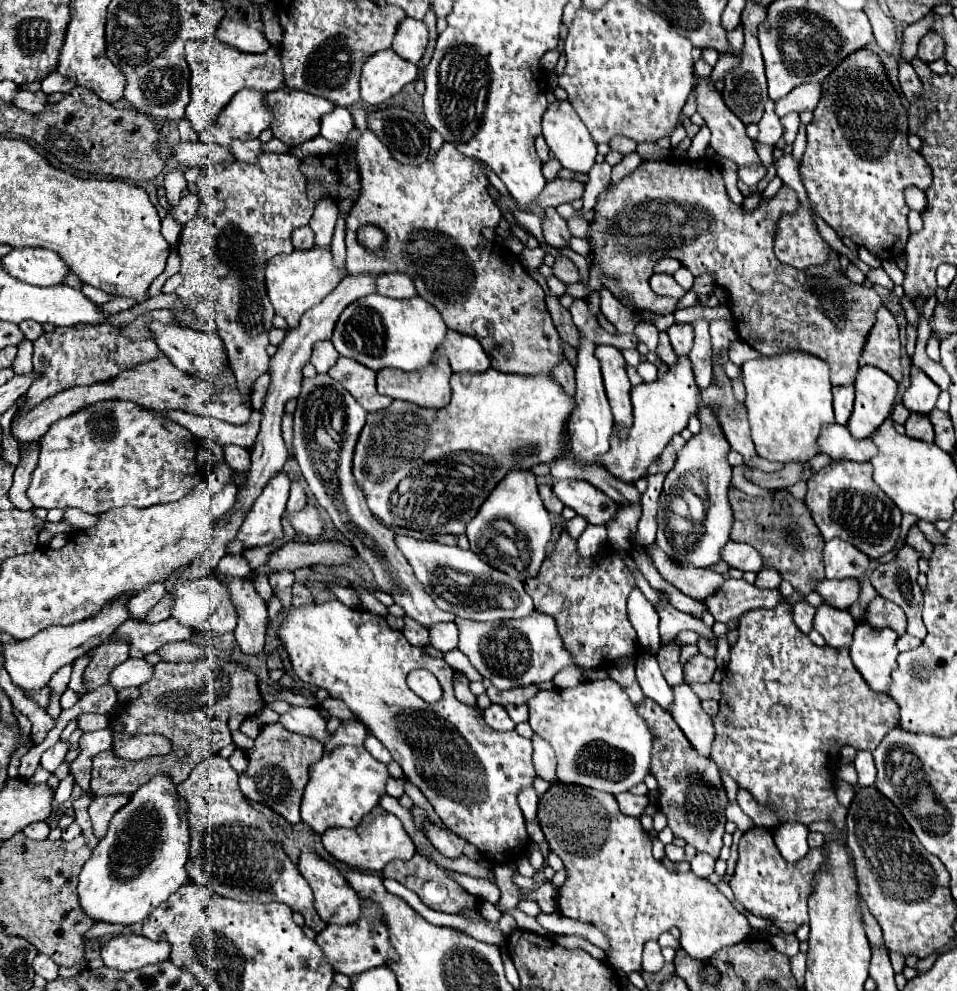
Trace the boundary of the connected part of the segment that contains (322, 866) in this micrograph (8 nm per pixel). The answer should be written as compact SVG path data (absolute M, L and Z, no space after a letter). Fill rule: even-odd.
M303 845L299 849L299 871L301 875L307 879L307 883L311 885L313 889L313 895L315 895L315 909L319 913L319 917L325 921L325 923L339 923L339 925L347 925L347 923L355 923L359 919L359 907L361 907L361 901L359 901L359 895L351 889L351 885L347 883L347 879L343 877L341 869L333 863L329 863L327 859L323 859L313 847L307 847Z

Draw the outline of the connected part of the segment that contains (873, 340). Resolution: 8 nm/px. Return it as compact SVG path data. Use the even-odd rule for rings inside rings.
M881 307L877 311L875 327L869 333L865 351L859 359L859 365L873 365L891 375L897 383L903 379L901 371L901 343L899 343L899 325L889 309Z

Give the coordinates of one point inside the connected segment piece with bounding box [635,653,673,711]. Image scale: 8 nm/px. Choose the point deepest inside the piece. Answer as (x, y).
(649, 676)

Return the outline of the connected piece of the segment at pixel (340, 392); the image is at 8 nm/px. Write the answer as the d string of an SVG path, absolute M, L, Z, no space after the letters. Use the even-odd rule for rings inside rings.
M329 375L303 379L293 421L295 459L301 467L303 477L307 477L309 489L313 491L319 505L329 513L333 525L343 533L343 537L351 543L359 557L371 567L377 587L389 593L393 601L403 607L405 617L415 619L423 627L431 629L437 623L455 619L455 615L441 611L425 593L425 587L415 577L409 561L403 557L403 553L399 553L399 547L395 545L395 533L371 515L361 489L357 489L355 479L351 477L353 449L365 425L365 419L365 409L353 399L347 389L343 389L343 385L339 385Z

